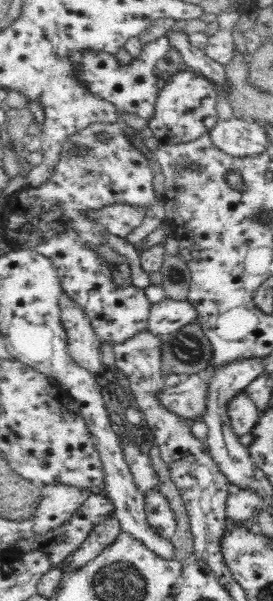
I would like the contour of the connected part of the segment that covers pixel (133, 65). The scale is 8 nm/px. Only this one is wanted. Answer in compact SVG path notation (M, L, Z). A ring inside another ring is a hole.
M162 36L145 44L138 58L133 59L130 64L122 65L113 53L98 51L98 49L87 49L81 55L77 53L77 75L78 81L95 96L111 102L118 111L136 113L139 117L148 120L154 112L156 99L160 88L155 76L155 64L170 49L169 39Z

